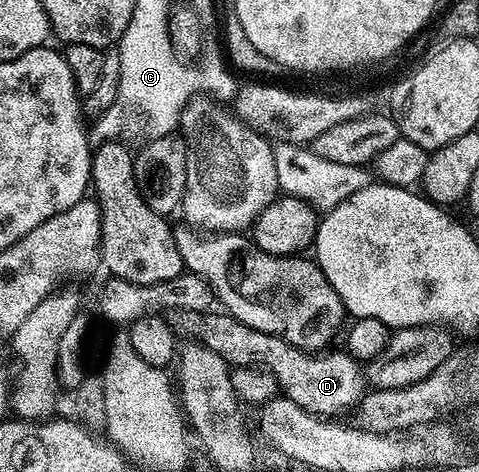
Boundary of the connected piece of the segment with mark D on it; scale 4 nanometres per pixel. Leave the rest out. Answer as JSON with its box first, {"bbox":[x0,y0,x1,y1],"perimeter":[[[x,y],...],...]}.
{"bbox":[166,310,366,416],"perimeter":[[[169,310],[166,317],[177,339],[199,342],[218,352],[229,367],[234,366],[268,366],[278,380],[283,397],[294,400],[306,412],[317,416],[336,416],[340,410],[355,407],[366,393],[366,374],[361,363],[351,354],[341,352],[321,352],[307,354],[305,350],[286,344],[278,336],[258,332],[233,318],[227,312],[205,312],[203,310]]]}

